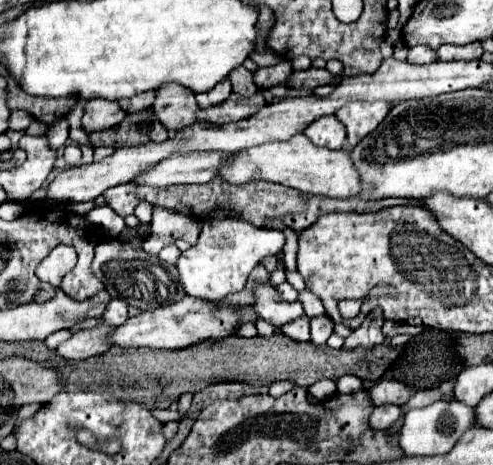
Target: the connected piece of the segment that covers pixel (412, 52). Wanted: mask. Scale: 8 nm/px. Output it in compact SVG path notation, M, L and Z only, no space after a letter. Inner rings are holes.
M415 45L415 47L409 49L407 61L409 63L417 63L417 65L433 63L433 61L437 61L437 51L431 49L431 47L427 47L427 45Z

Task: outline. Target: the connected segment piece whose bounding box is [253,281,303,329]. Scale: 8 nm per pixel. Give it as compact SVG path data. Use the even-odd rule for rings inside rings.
M255 281L253 287L253 307L257 311L257 315L261 315L265 321L273 323L277 329L281 329L283 323L293 321L297 317L303 315L303 305L299 301L283 301L277 293L277 287L273 287L269 281L261 283Z

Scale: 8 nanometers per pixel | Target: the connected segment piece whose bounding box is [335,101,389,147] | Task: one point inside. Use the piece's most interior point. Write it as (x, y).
(360, 119)

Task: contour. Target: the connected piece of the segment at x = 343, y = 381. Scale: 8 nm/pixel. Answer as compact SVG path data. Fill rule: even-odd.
M343 375L337 381L337 391L339 393L353 393L353 391L359 391L359 389L363 389L361 379L357 379L355 375Z

